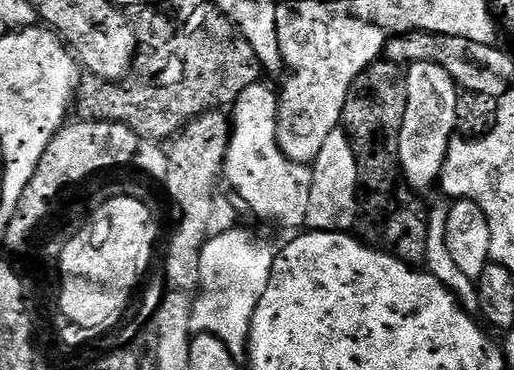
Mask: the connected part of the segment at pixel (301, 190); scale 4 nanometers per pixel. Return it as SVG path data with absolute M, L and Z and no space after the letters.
M264 83L242 91L230 109L230 136L223 176L232 185L231 190L248 203L253 216L282 221L286 227L300 229L307 224L312 170L307 165L294 163L285 154L278 140L277 108L277 94L271 93Z

